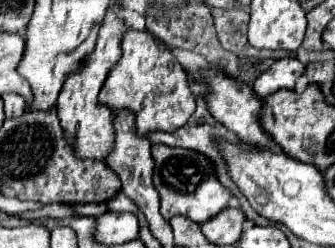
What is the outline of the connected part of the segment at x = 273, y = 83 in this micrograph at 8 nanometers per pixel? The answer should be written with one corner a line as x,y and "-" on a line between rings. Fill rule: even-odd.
280,58
252,84
252,88
260,98
266,98
280,88
292,90
296,78
300,78
304,72
306,64
302,64
298,58

